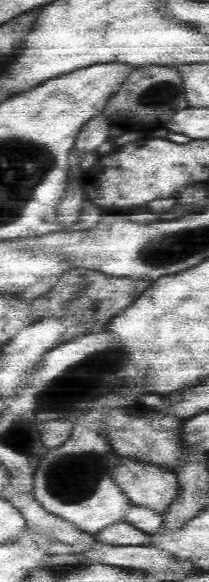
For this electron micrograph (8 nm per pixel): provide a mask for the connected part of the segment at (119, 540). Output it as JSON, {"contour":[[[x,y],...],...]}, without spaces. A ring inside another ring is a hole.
{"contour":[[[125,520],[97,532],[93,536],[97,542],[101,542],[105,546],[149,546],[153,540],[153,534],[147,534]]]}

